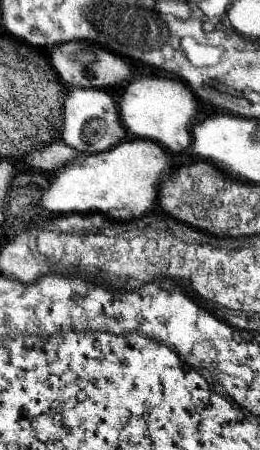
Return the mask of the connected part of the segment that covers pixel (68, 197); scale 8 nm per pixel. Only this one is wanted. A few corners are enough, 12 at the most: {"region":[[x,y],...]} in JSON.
{"region":[[151,140],[81,154],[55,172],[51,214],[125,210],[157,200],[169,154]]}

